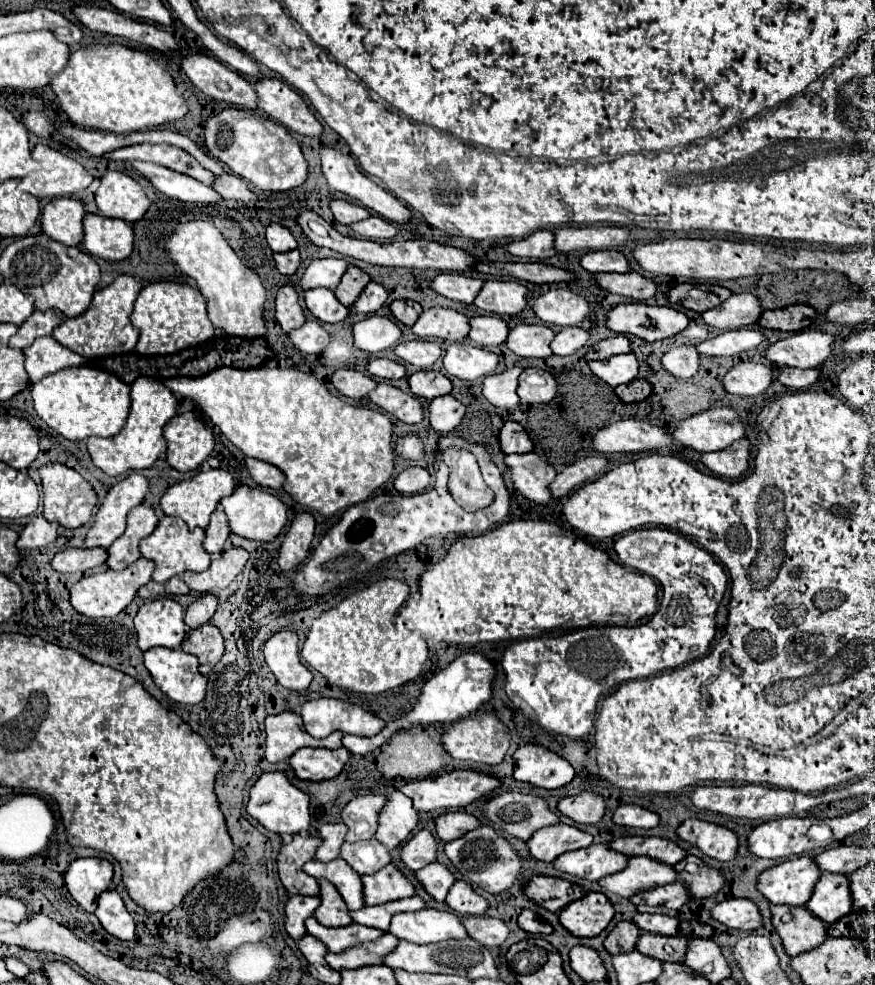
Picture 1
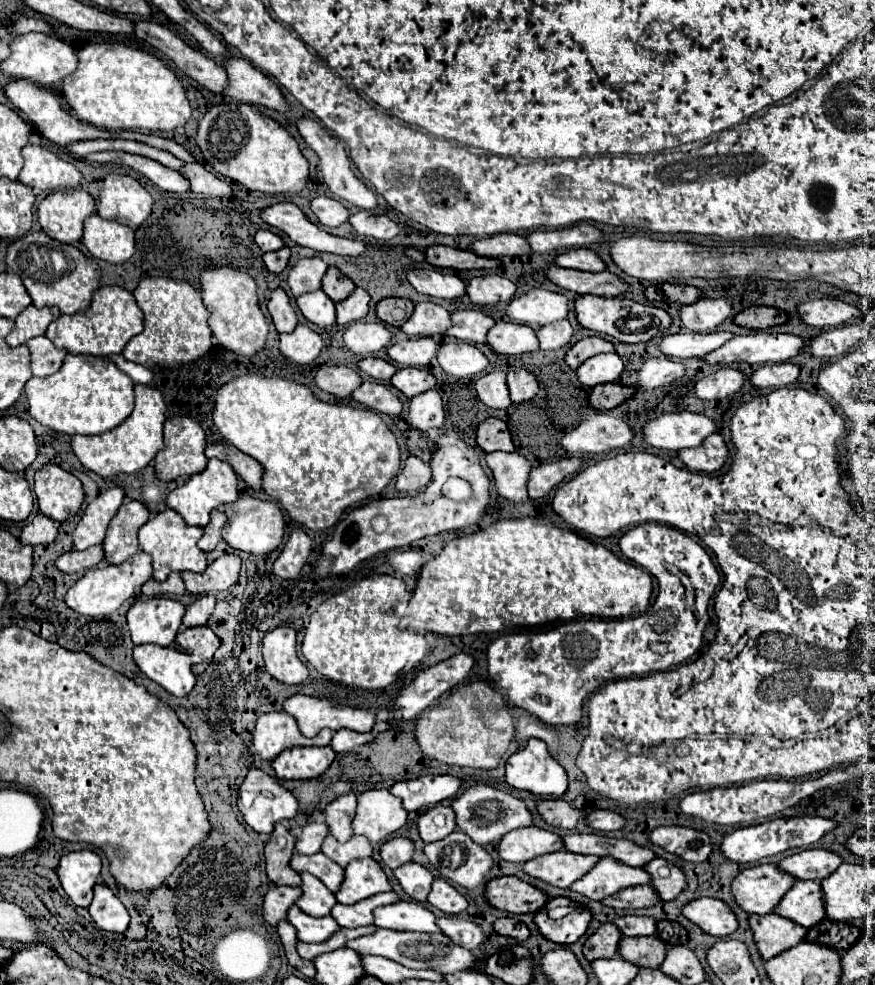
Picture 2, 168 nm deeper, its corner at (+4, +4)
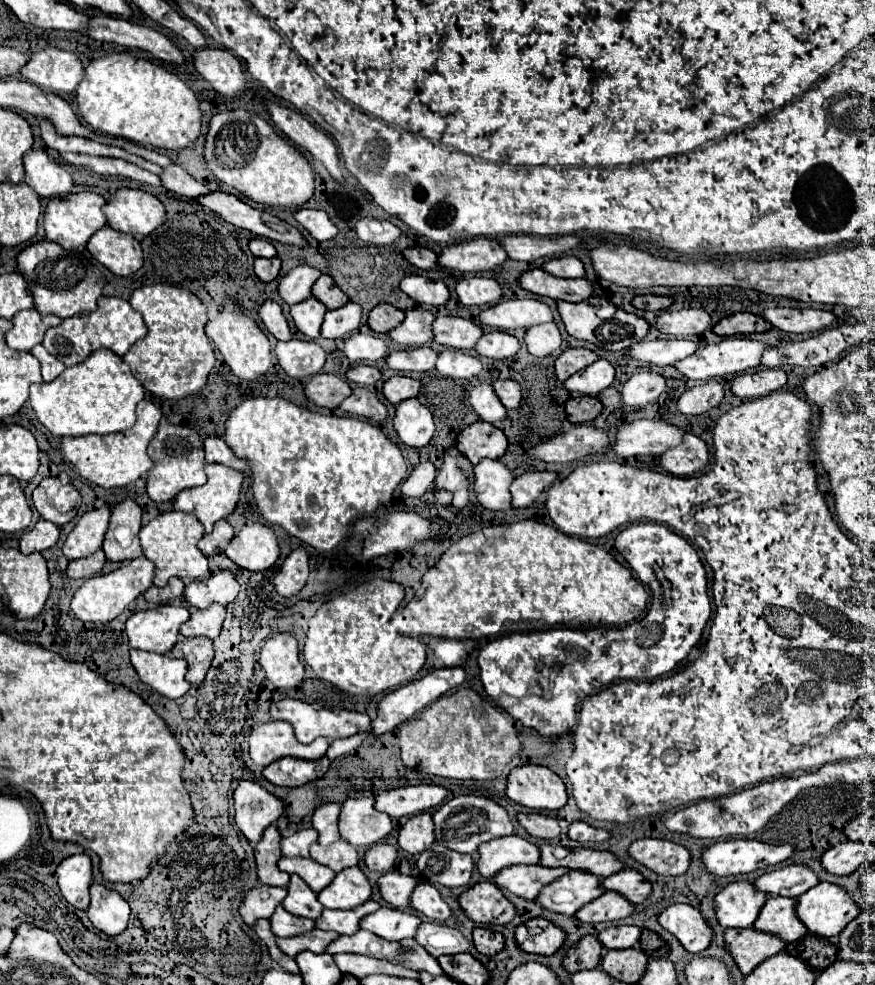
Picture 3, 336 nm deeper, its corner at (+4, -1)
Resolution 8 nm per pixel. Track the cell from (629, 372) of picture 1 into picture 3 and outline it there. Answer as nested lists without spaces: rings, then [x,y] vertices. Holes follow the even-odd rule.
[[[599,358],[597,362],[593,362],[585,370],[581,370],[581,372],[573,374],[569,380],[565,380],[565,388],[569,392],[597,396],[601,390],[609,388],[613,384],[613,380],[615,380],[613,364]]]

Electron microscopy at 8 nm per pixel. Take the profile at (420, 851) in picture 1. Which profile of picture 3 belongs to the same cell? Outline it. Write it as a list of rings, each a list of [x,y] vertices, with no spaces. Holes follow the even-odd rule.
[[[373,844],[365,852],[365,864],[369,870],[389,872],[393,870],[395,860],[397,860],[397,848],[391,844]]]

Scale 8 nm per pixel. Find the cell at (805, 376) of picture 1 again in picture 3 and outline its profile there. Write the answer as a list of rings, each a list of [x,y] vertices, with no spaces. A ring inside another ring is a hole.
[[[763,368],[759,372],[747,372],[743,376],[737,376],[731,382],[731,390],[735,396],[743,400],[753,400],[769,392],[781,390],[785,384],[787,384],[787,374],[783,370]]]

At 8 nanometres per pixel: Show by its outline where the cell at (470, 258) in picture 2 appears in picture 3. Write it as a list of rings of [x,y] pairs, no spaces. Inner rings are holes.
[[[409,248],[403,252],[403,256],[417,268],[423,270],[439,270],[439,262],[437,262],[437,254],[433,250],[427,248]]]

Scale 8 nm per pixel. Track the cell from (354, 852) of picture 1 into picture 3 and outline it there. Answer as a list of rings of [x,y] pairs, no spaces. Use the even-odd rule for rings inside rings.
[[[339,840],[331,846],[321,846],[319,842],[315,842],[311,846],[311,858],[323,866],[329,866],[335,872],[341,872],[343,868],[349,866],[357,866],[359,862],[357,850],[345,840]]]

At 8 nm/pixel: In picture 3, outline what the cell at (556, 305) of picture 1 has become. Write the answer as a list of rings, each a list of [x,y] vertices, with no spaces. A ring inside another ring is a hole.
[[[535,298],[523,300],[501,300],[499,304],[481,310],[481,324],[499,328],[499,330],[515,330],[515,328],[531,328],[543,322],[553,320],[553,312],[549,304],[539,302]]]

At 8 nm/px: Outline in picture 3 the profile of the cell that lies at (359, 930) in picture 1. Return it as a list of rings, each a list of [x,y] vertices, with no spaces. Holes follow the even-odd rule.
[[[277,906],[275,914],[271,916],[269,922],[271,922],[271,930],[283,938],[295,938],[295,936],[307,934],[309,930],[315,928],[315,920],[293,916],[283,906]]]

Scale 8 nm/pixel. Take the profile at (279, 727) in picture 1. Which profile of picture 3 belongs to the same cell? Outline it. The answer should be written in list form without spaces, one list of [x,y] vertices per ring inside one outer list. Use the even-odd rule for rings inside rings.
[[[267,722],[251,732],[249,746],[255,764],[269,766],[271,762],[285,756],[317,760],[325,756],[329,742],[327,738],[317,738],[311,744],[301,744],[297,742],[293,734],[293,726],[289,726],[289,722]]]

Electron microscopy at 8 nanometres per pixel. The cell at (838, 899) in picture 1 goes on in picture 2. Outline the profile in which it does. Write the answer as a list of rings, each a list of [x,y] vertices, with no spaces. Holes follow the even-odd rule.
[[[795,881],[791,889],[777,903],[773,913],[809,929],[825,917],[825,907],[821,905],[819,881]]]

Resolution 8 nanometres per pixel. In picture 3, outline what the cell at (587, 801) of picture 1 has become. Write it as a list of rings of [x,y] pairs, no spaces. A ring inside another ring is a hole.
[[[531,812],[531,814],[519,814],[517,816],[519,824],[535,838],[545,838],[545,840],[551,840],[551,838],[557,838],[561,834],[561,826],[555,818],[551,816],[545,816],[545,814],[539,814],[539,812]]]

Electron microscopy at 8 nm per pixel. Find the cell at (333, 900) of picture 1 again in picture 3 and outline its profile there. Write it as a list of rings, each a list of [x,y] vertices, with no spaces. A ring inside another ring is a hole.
[[[297,874],[291,876],[291,882],[287,886],[287,898],[283,900],[283,908],[295,916],[313,918],[317,920],[321,916],[323,904],[317,900],[317,894],[305,886],[305,880]]]

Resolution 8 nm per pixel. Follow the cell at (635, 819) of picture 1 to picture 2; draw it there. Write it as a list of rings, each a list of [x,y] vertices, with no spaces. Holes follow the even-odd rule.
[[[591,811],[585,817],[585,823],[595,831],[617,831],[625,825],[625,819],[613,811]]]

